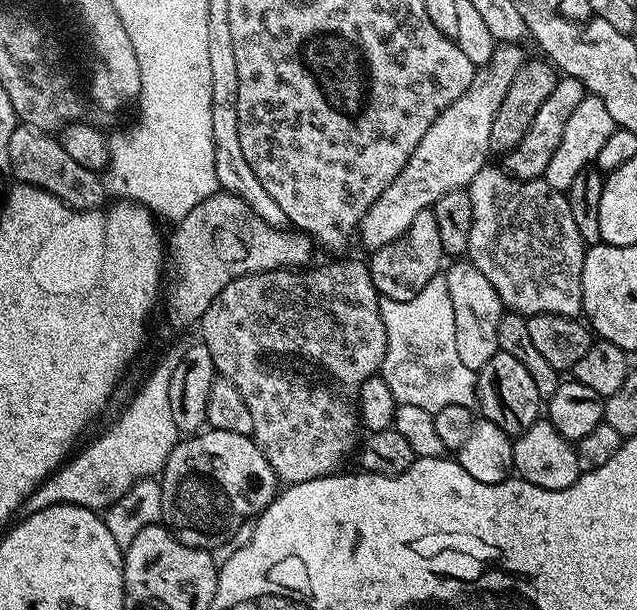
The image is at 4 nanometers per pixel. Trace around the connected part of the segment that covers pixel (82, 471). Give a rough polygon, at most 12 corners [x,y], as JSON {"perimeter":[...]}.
{"perimeter":[[189,341],[165,350],[122,416],[39,484],[52,505],[102,512],[157,477],[182,436],[169,387]]}

